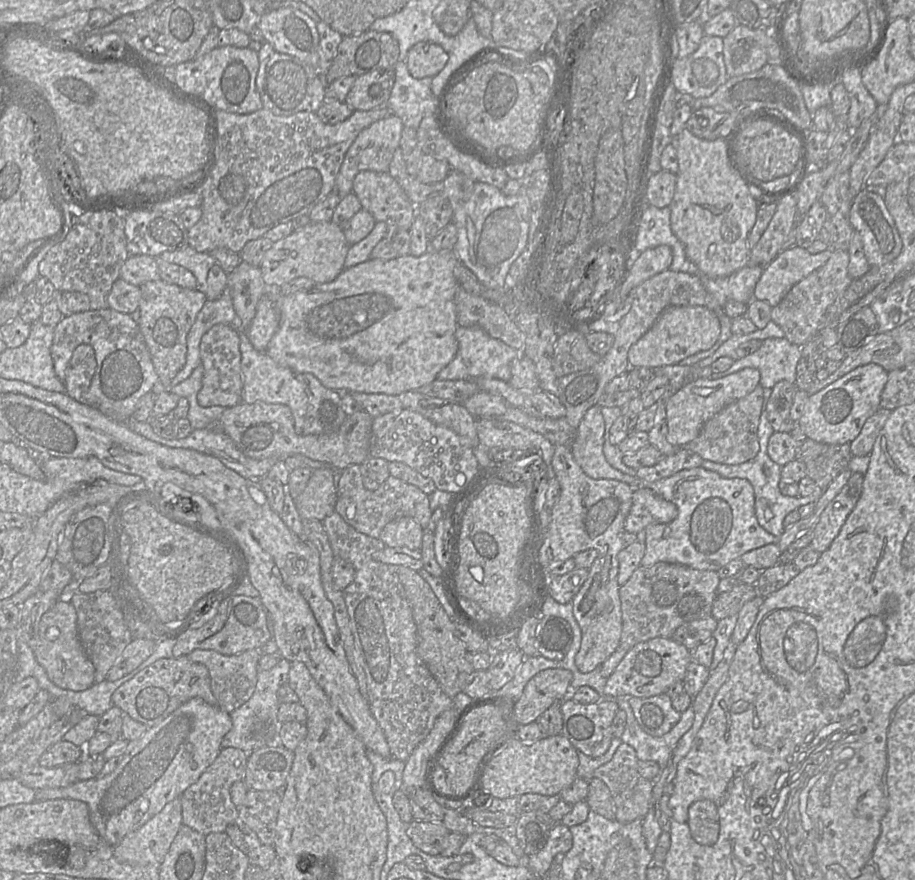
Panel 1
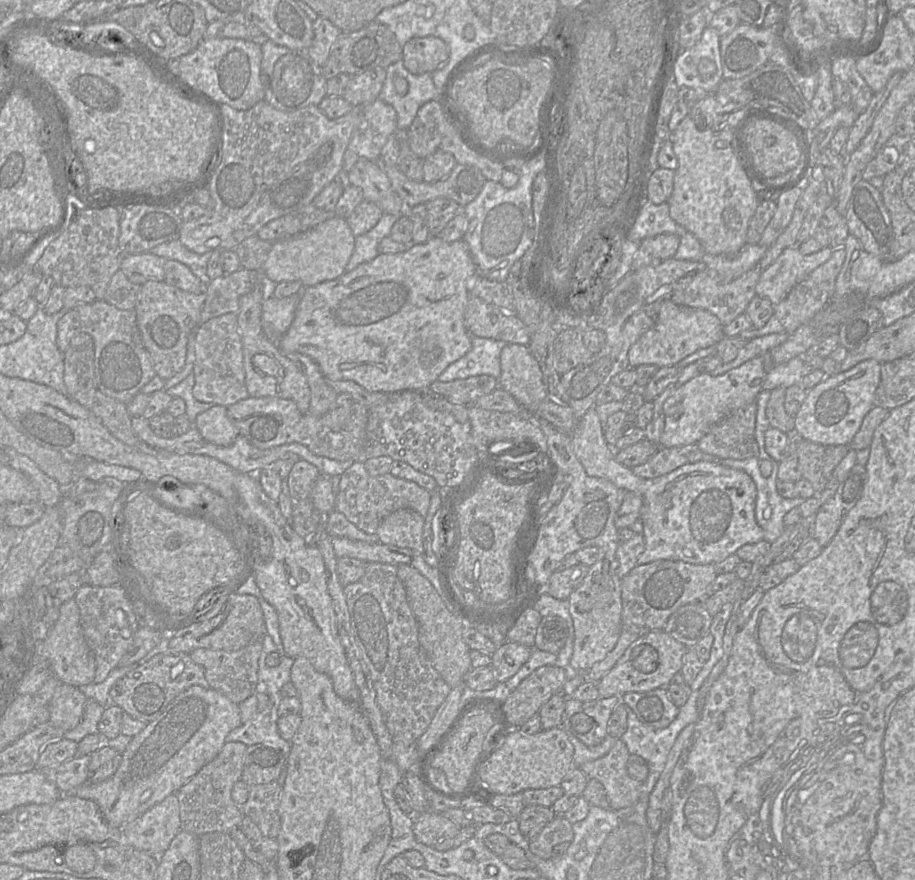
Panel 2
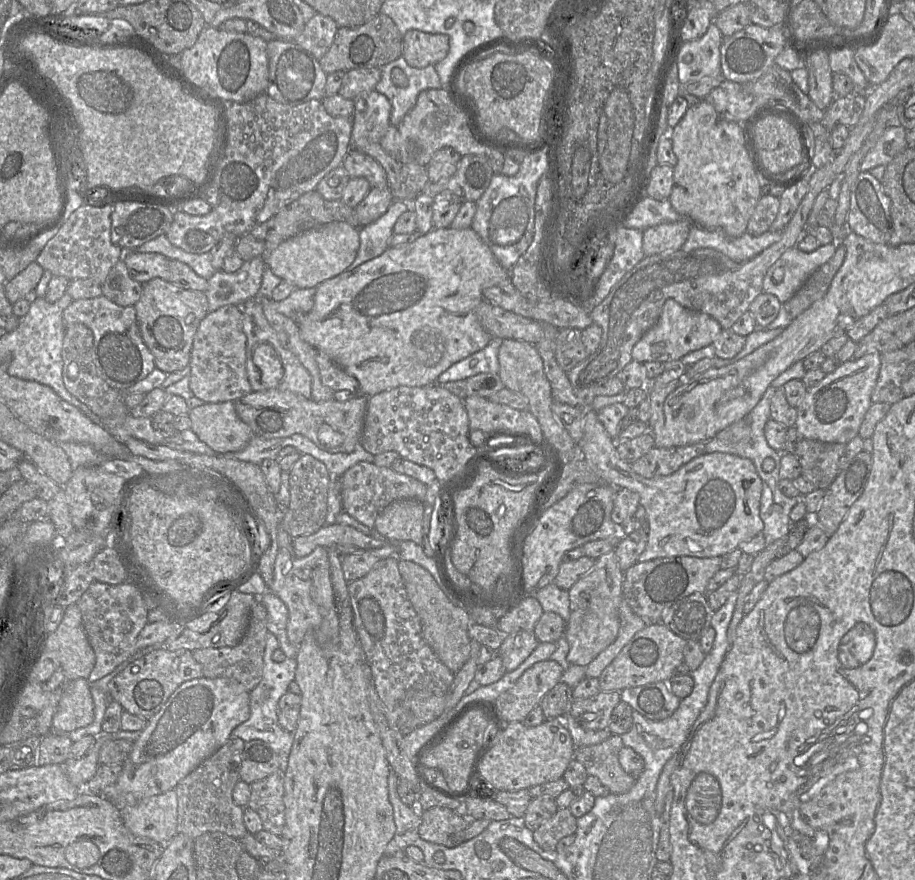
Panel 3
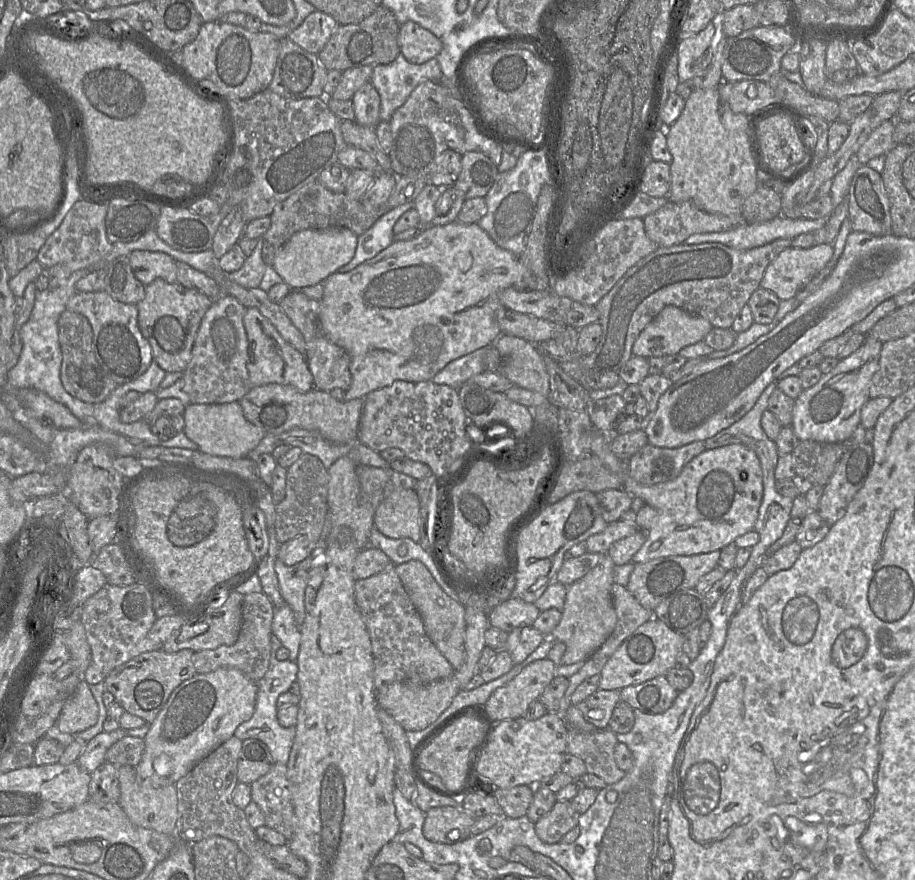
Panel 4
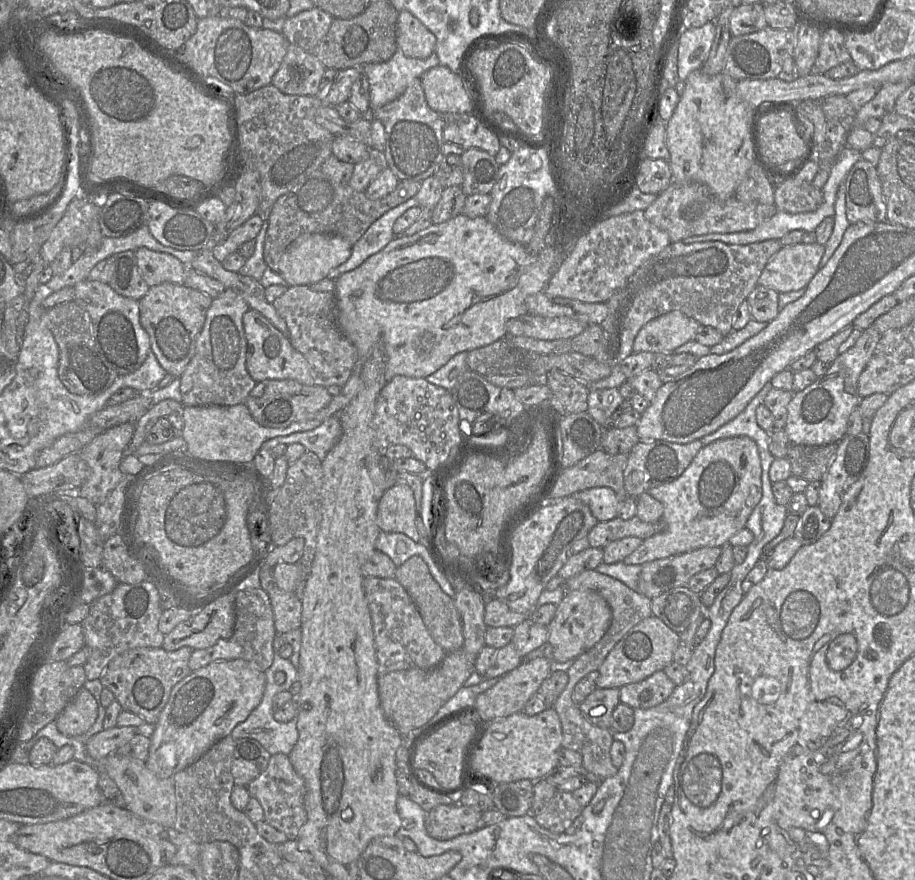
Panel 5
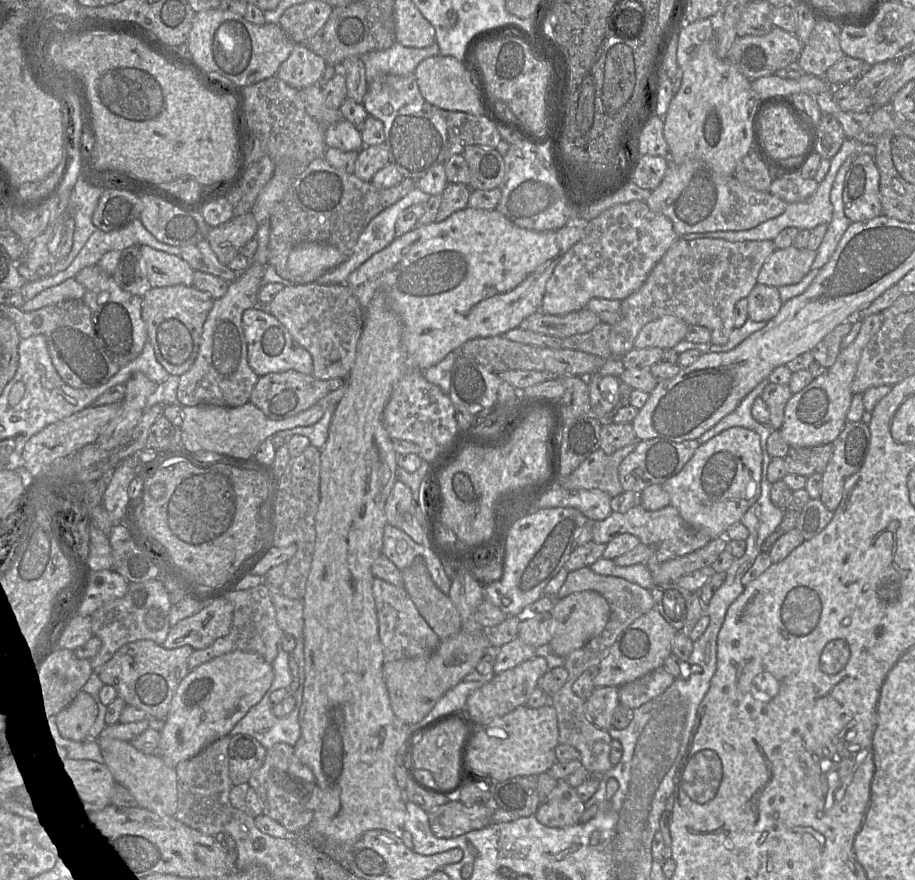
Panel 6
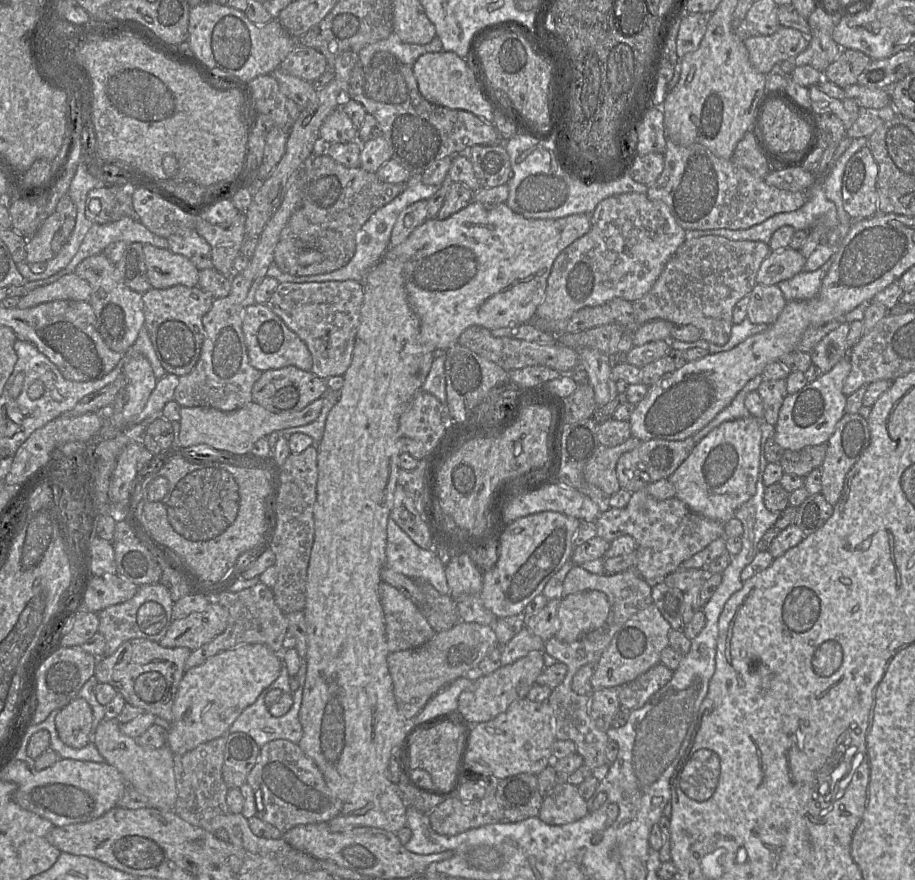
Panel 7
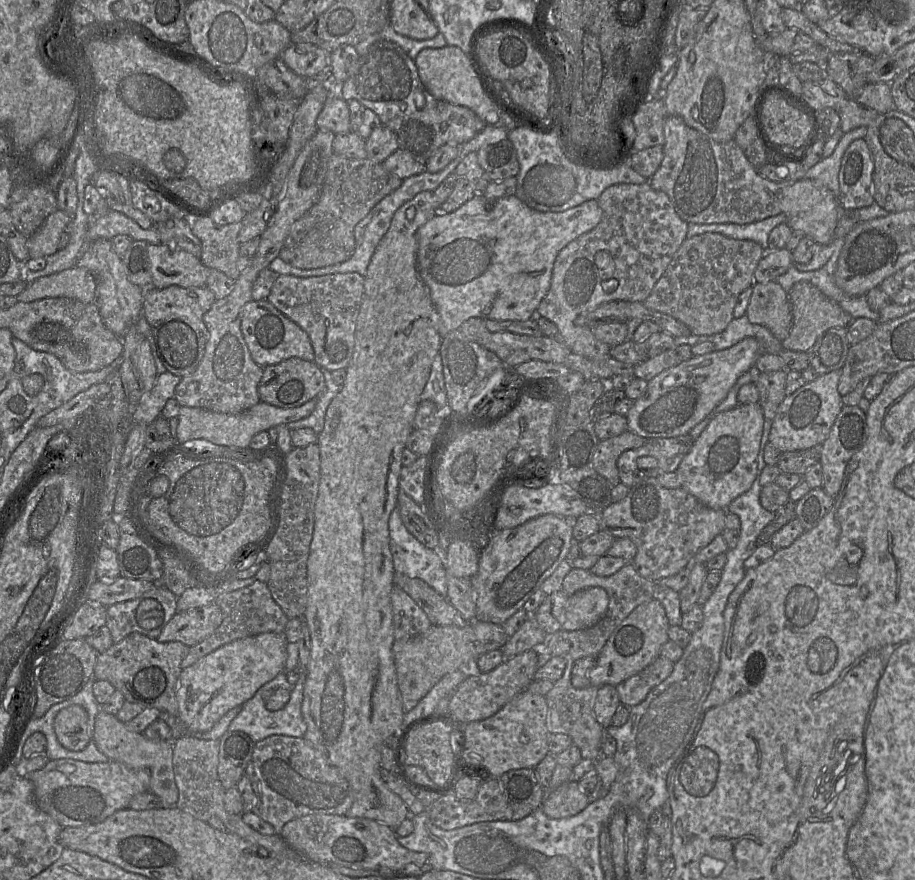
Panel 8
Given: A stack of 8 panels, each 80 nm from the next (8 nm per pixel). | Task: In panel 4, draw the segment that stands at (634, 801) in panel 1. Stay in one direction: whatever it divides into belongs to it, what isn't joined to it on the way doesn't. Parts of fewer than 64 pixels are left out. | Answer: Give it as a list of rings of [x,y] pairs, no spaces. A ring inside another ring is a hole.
[[[568,725],[567,752],[580,757],[585,762],[587,772],[599,776],[608,785],[626,775],[614,758],[617,743],[616,733],[609,728],[587,733]]]

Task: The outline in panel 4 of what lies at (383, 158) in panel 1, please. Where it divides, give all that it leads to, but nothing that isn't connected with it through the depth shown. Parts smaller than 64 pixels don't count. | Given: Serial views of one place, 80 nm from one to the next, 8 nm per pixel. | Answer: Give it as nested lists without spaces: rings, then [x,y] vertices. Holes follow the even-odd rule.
[[[371,82],[364,84],[353,95],[355,122],[374,128],[380,122],[380,96]]]

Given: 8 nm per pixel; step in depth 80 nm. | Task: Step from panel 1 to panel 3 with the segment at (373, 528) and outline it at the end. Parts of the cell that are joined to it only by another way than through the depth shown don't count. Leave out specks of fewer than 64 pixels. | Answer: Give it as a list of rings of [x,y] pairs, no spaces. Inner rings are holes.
[[[359,462],[347,469],[340,477],[340,494],[343,511],[358,522],[374,528],[378,513],[396,500],[415,499],[424,502],[427,485],[405,474],[395,472],[391,467],[379,467],[373,462]]]

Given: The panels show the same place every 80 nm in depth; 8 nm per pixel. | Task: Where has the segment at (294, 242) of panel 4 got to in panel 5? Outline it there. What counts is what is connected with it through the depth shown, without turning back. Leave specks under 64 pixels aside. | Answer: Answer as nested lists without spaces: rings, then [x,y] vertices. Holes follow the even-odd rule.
[[[302,234],[282,254],[278,274],[286,281],[287,286],[312,285],[327,278],[332,269],[346,262],[351,256],[352,247],[348,240],[339,235]]]

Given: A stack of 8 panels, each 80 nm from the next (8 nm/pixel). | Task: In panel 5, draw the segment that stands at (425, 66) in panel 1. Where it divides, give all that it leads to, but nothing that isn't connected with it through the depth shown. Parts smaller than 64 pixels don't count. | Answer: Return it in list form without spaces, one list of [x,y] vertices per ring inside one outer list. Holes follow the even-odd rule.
[[[407,10],[398,12],[396,43],[398,49],[410,58],[426,59],[436,49],[435,35]]]

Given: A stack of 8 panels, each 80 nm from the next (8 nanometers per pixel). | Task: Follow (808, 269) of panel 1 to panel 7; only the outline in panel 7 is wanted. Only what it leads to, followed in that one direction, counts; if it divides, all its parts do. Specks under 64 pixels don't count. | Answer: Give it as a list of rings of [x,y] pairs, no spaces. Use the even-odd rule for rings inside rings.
[[[790,247],[771,252],[760,265],[756,283],[777,285],[783,280],[788,280],[804,271],[806,260],[799,250]]]

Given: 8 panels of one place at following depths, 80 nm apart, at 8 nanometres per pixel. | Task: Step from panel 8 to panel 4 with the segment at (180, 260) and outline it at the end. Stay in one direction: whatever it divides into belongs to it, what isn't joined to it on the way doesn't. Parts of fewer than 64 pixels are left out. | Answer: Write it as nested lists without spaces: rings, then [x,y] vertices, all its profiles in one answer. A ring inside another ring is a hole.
[[[135,250],[129,255],[135,277],[145,286],[161,278],[168,283],[177,282],[177,261],[160,251]]]

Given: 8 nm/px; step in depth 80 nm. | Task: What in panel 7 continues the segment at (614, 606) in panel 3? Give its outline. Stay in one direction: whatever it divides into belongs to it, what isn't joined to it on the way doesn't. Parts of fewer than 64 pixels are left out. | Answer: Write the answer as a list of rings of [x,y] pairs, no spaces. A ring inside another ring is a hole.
[[[585,590],[563,597],[558,608],[555,636],[563,642],[573,642],[600,628],[610,611],[608,597],[598,590]]]

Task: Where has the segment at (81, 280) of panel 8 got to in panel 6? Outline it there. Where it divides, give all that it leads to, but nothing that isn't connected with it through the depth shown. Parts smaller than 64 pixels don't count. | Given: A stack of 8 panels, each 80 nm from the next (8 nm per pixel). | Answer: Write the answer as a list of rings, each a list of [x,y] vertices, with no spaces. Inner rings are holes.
[[[75,277],[69,278],[56,286],[43,290],[34,298],[26,301],[21,310],[24,312],[35,311],[61,301],[82,299],[84,294],[84,286]]]

